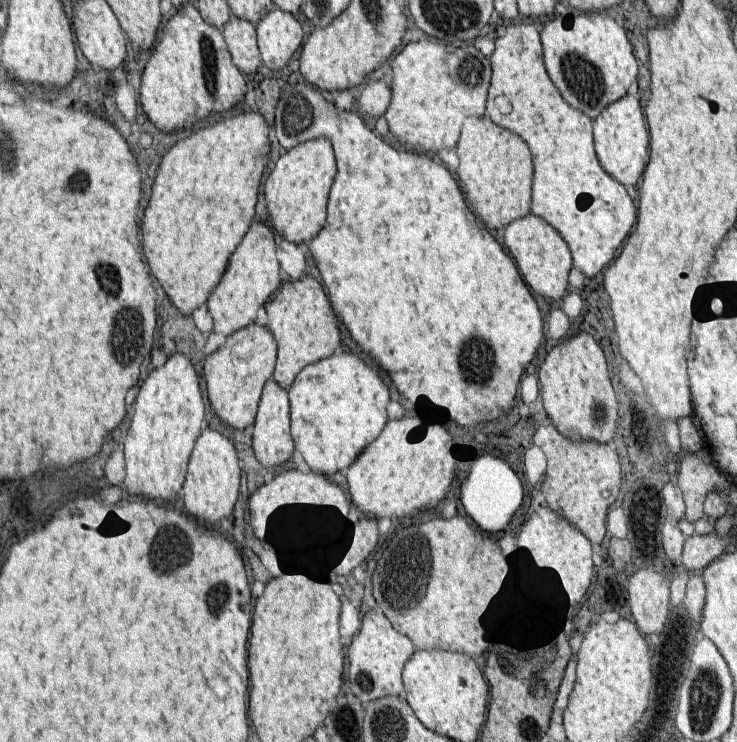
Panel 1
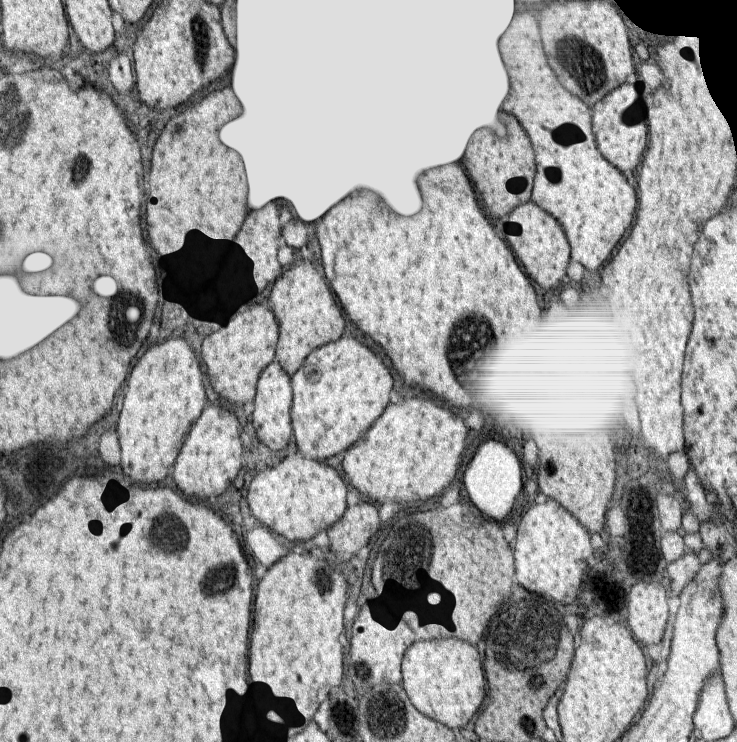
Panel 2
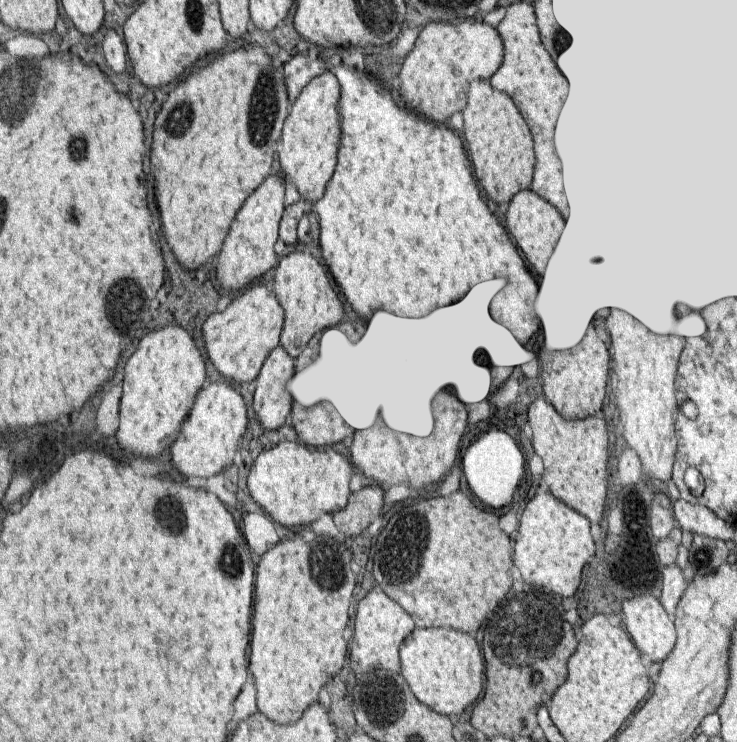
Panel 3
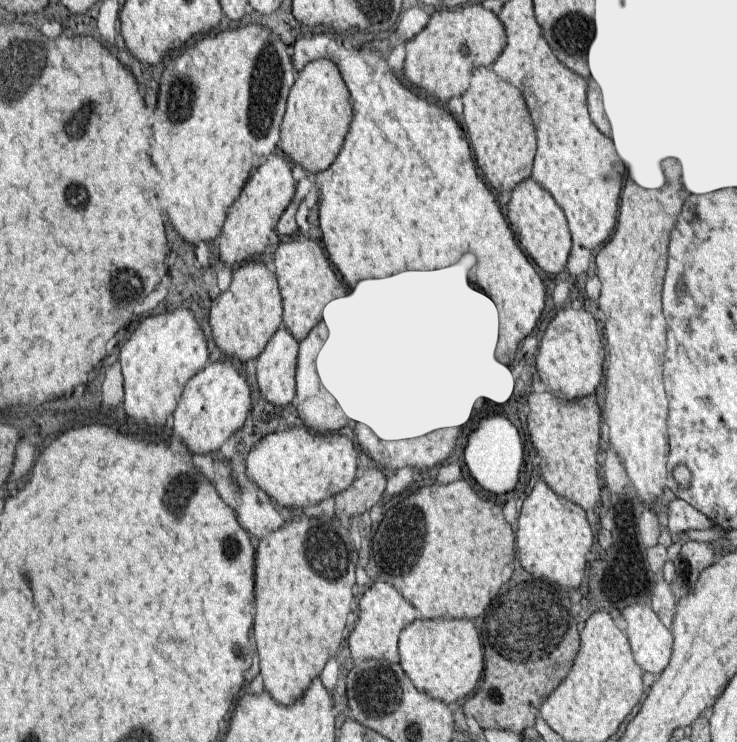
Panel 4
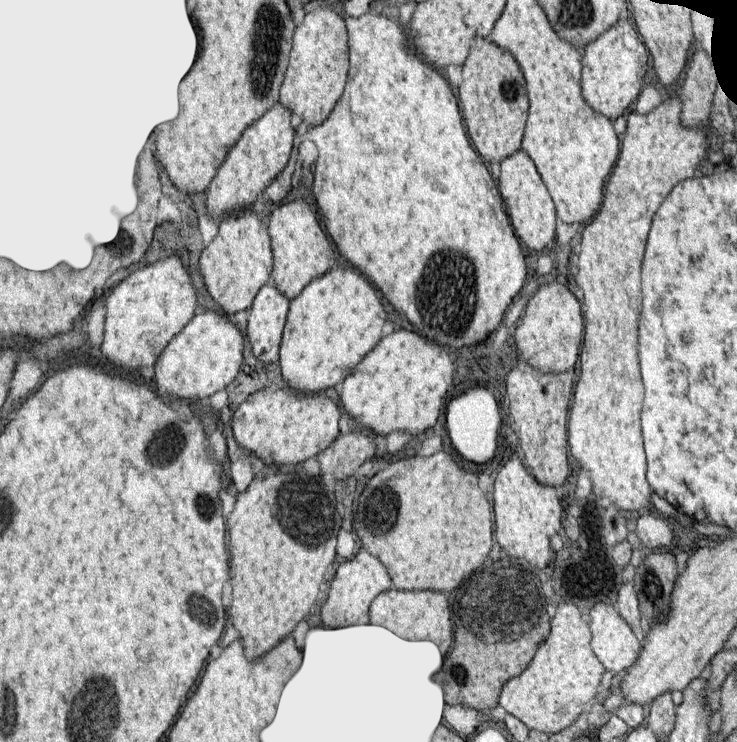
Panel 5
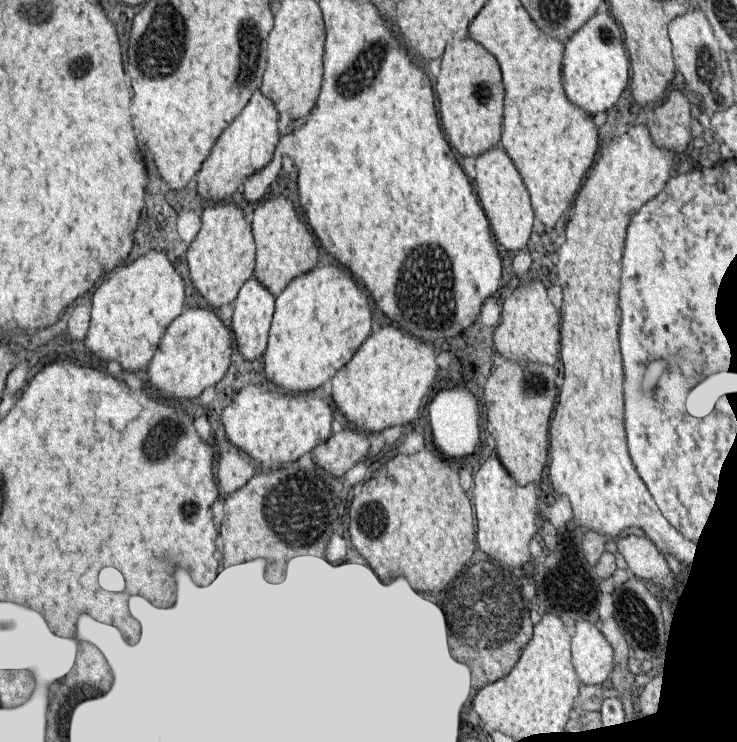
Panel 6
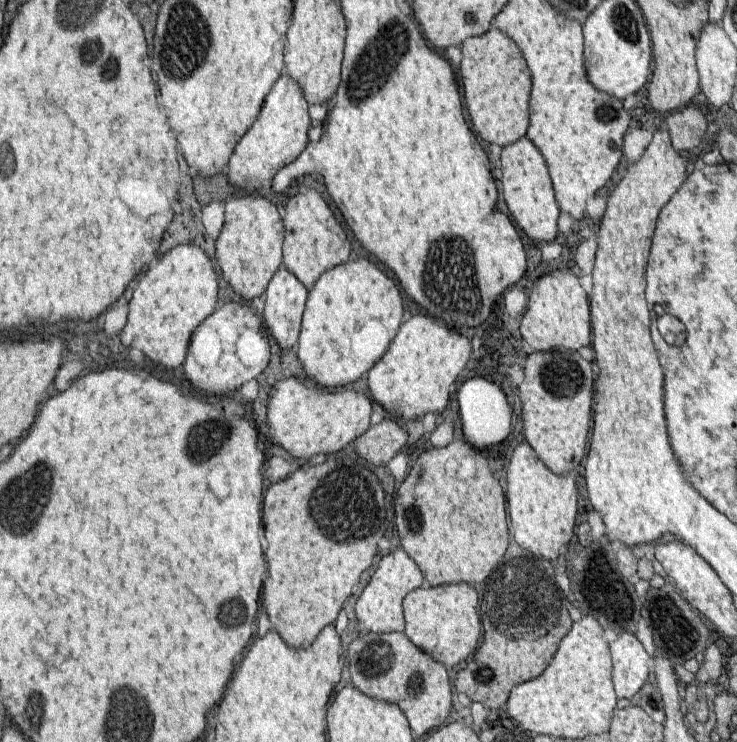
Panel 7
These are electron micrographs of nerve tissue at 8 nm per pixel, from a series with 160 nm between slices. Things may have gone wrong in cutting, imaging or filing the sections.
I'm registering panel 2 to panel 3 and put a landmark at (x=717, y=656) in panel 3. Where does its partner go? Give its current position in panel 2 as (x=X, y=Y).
(x=717, y=656)

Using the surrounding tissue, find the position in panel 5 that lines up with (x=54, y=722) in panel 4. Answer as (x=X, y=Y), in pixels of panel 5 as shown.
(x=21, y=685)

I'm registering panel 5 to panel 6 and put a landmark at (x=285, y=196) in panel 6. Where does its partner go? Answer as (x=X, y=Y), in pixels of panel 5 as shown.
(x=304, y=182)

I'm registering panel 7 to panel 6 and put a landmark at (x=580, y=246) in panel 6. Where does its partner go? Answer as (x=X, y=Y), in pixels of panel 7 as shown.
(x=609, y=245)

